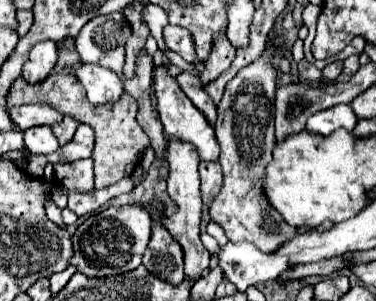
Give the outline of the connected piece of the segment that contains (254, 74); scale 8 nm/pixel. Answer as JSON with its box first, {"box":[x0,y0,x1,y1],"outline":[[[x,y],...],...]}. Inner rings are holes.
{"box":[208,46,296,252],"outline":[[[266,46],[262,56],[252,64],[242,68],[224,90],[218,104],[216,138],[222,148],[220,164],[224,174],[224,184],[218,196],[208,206],[210,220],[224,228],[230,242],[252,242],[262,252],[274,252],[280,248],[282,240],[294,238],[296,230],[288,226],[278,212],[266,202],[262,192],[264,168],[270,162],[274,138],[274,92],[276,92],[276,70],[272,58],[276,54],[274,46]]]}

